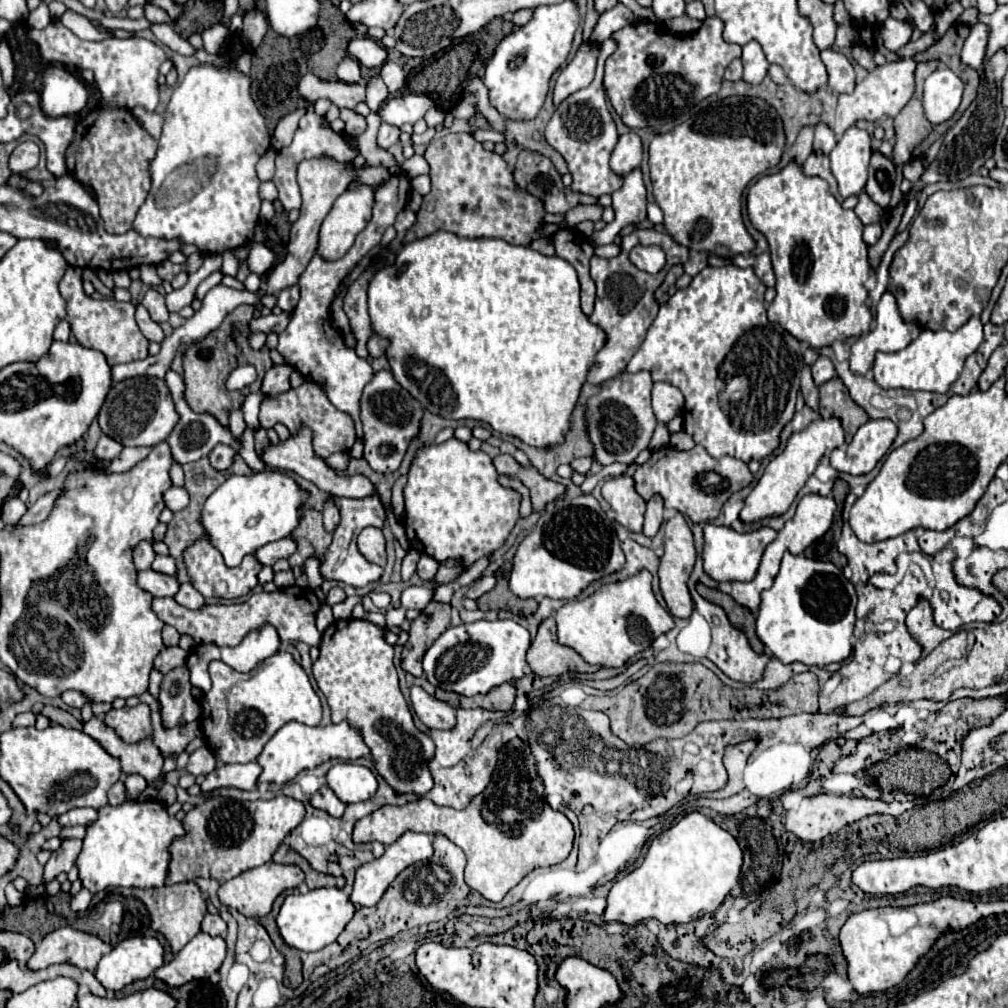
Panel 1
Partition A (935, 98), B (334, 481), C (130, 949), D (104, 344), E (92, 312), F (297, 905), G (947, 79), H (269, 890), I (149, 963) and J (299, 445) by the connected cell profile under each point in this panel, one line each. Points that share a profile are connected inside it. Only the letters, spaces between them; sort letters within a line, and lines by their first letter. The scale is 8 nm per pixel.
A G
B J
C I
D E
F
H

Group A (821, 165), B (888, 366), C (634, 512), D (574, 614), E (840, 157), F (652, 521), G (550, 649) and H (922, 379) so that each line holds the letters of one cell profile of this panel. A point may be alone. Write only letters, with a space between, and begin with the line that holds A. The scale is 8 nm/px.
A
B H
C
D
E
F
G

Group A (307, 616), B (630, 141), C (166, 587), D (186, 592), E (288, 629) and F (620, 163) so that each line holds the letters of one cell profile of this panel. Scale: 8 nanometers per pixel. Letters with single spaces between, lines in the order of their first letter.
A E
B F
C
D

